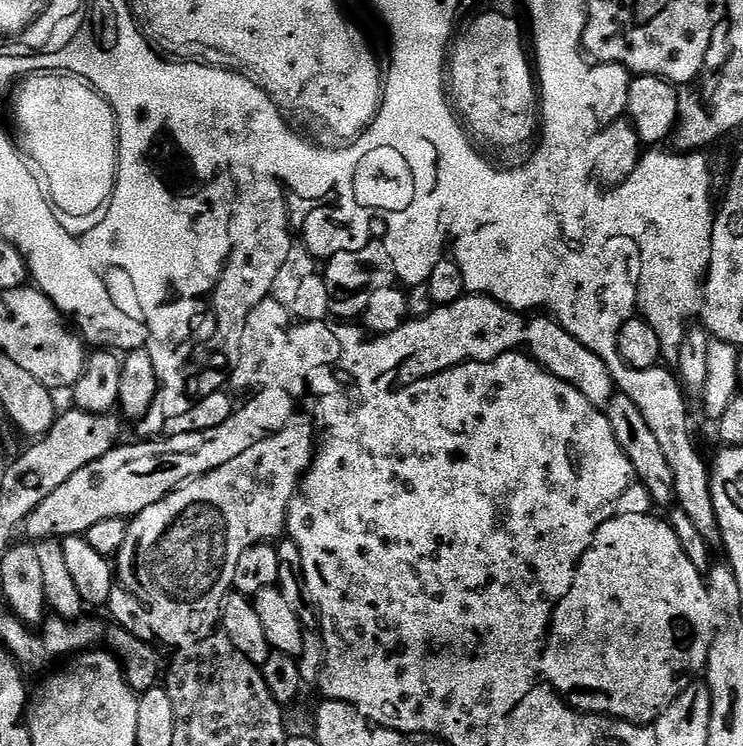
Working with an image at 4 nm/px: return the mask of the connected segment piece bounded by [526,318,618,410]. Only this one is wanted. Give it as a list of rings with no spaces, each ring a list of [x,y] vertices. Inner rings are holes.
[[[547,319],[531,325],[530,339],[526,348],[532,359],[550,374],[577,388],[596,408],[607,409],[612,403],[612,397],[617,395],[618,387],[612,380],[612,374],[606,362],[602,362],[598,354],[586,350],[586,346],[582,346],[582,342],[574,339],[561,324],[556,323],[555,319]]]

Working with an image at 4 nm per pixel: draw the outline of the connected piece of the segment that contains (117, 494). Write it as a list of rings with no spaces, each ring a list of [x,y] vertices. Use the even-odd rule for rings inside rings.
[[[210,430],[177,433],[168,439],[170,440],[167,443],[162,442],[163,440],[154,440],[132,446],[117,445],[101,460],[78,470],[72,478],[54,490],[40,506],[29,514],[28,524],[24,529],[25,535],[39,542],[44,539],[85,535],[91,526],[109,521],[110,518],[131,519],[189,481],[232,462],[231,458],[224,456],[224,446],[228,446],[228,442],[218,442],[220,456],[218,456],[218,450],[210,450]]]

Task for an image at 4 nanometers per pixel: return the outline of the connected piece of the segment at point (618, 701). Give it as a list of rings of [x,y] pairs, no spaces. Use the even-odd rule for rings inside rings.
[[[617,514],[596,531],[596,537],[576,569],[571,590],[556,606],[550,635],[540,657],[540,672],[543,679],[545,676],[549,680],[551,690],[563,697],[568,707],[585,714],[607,714],[617,720],[648,726],[683,694],[684,689],[699,677],[696,676],[699,672],[701,675],[705,671],[717,623],[718,617],[712,610],[705,577],[694,566],[694,562],[686,558],[686,550],[682,550],[682,542],[678,542],[678,534],[674,534],[671,523],[667,519],[659,520],[656,514]]]

